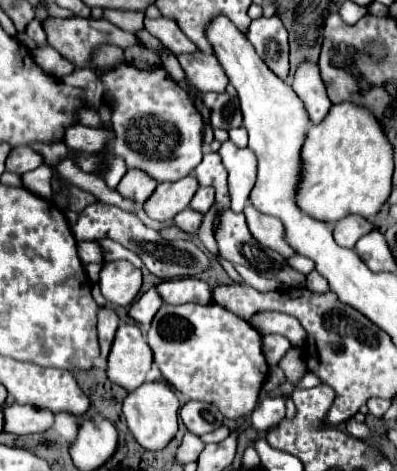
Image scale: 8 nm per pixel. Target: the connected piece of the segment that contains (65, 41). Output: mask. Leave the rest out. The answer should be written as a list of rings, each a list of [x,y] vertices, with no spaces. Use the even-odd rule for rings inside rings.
[[[71,17],[71,19],[49,19],[45,23],[45,33],[47,33],[47,43],[55,47],[65,59],[69,59],[75,67],[89,67],[89,57],[93,49],[101,43],[111,43],[121,49],[127,49],[131,45],[137,45],[137,39],[133,33],[127,33],[119,29],[117,25],[105,21],[105,19],[83,19],[83,17]]]

